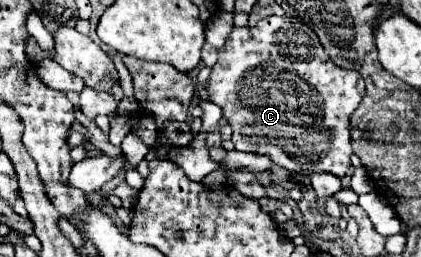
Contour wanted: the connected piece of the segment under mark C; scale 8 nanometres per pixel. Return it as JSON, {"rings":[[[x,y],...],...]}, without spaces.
{"rings":[[[269,16],[259,20],[255,28],[235,26],[225,48],[219,50],[219,60],[211,70],[207,92],[233,128],[231,140],[235,150],[269,156],[271,162],[303,176],[329,172],[343,178],[351,174],[353,150],[349,116],[365,96],[365,82],[359,72],[335,66],[319,44],[315,32],[297,18]]]}

